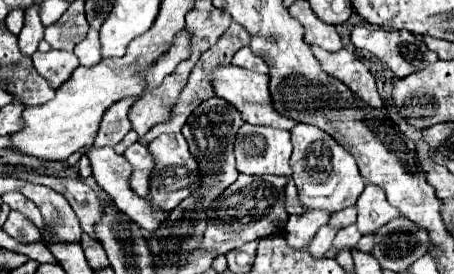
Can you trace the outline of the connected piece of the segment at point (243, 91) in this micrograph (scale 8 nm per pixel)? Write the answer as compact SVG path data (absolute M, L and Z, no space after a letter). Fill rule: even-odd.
M220 65L220 67L212 69L210 83L212 83L216 95L226 99L228 103L232 103L244 115L244 121L248 121L252 125L266 125L266 127L276 127L276 129L292 129L296 125L294 119L284 119L282 115L276 115L272 101L270 101L270 93L268 93L268 75L252 73L248 69L236 67L236 65L226 65L226 67Z

